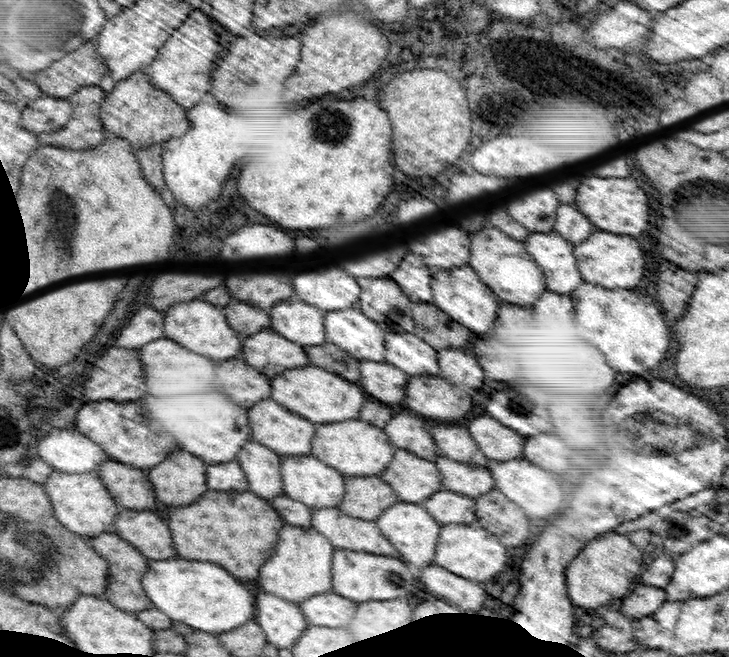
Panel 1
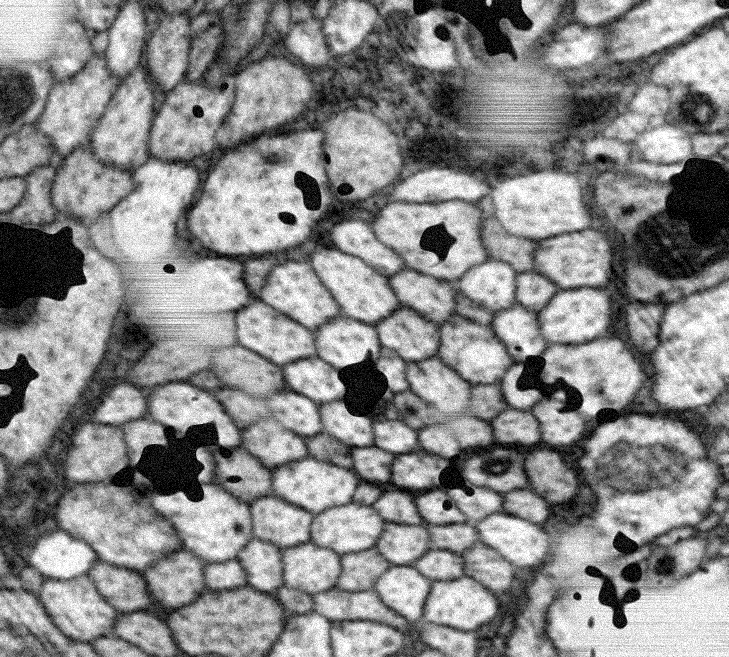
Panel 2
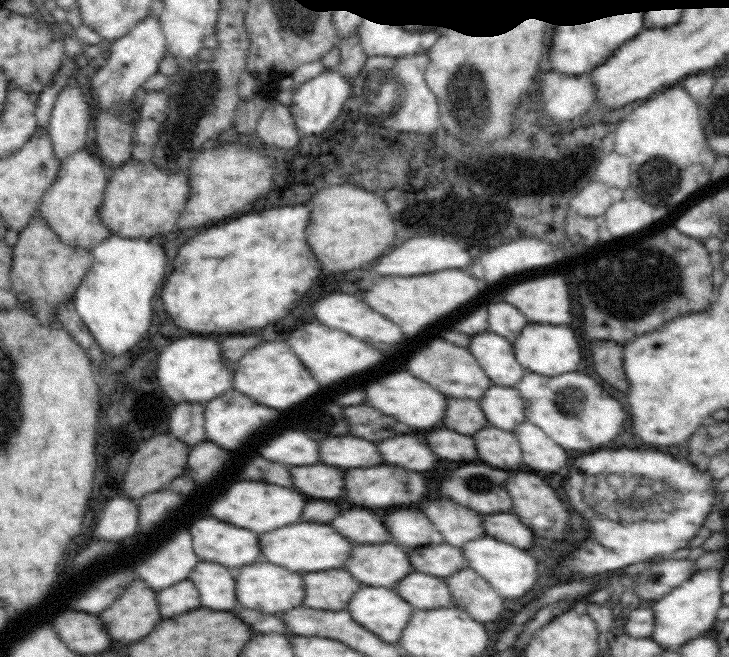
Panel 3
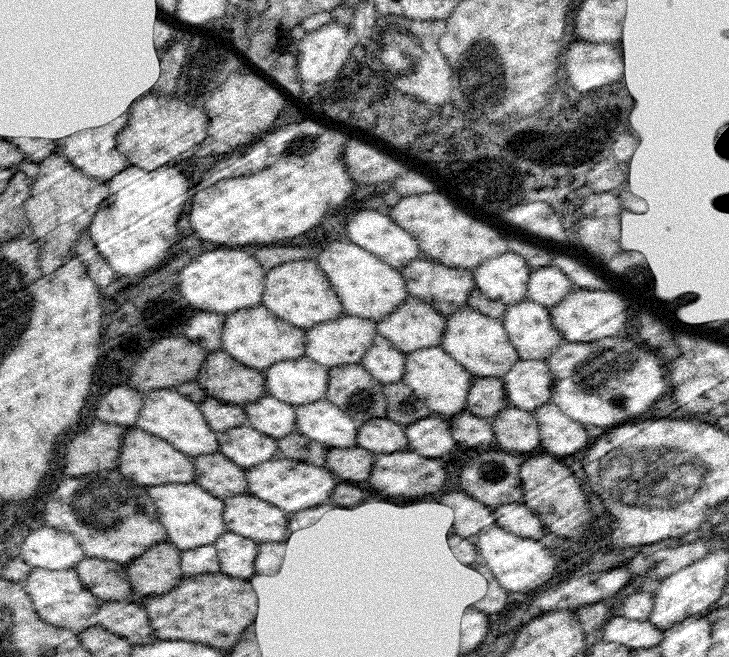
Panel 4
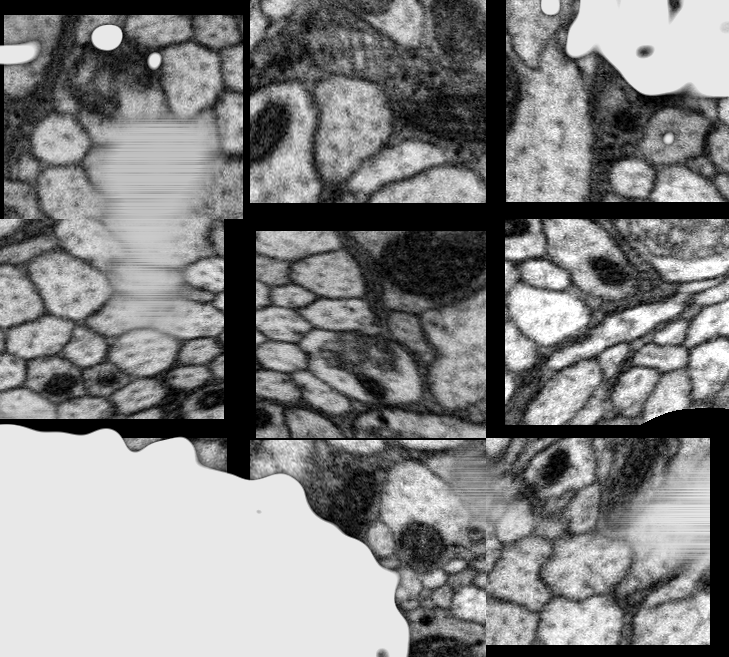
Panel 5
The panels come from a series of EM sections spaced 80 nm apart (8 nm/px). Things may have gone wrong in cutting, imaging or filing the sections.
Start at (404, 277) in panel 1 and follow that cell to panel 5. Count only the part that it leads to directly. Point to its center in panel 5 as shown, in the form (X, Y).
(86, 350)

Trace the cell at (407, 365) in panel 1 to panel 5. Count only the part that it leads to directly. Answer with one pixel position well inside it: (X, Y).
(79, 411)

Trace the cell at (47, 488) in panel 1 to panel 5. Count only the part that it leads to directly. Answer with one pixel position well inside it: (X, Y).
(67, 196)

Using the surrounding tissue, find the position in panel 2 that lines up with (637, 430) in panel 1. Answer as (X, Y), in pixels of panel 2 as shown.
(607, 469)

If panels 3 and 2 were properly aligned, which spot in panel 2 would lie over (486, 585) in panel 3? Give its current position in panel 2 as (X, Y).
(506, 561)

